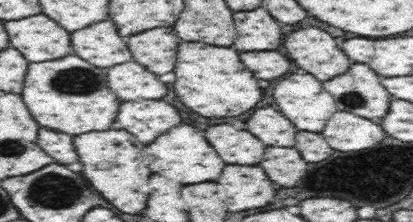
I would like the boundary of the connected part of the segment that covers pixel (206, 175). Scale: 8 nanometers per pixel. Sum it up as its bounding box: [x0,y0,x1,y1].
[143,125,225,185]

